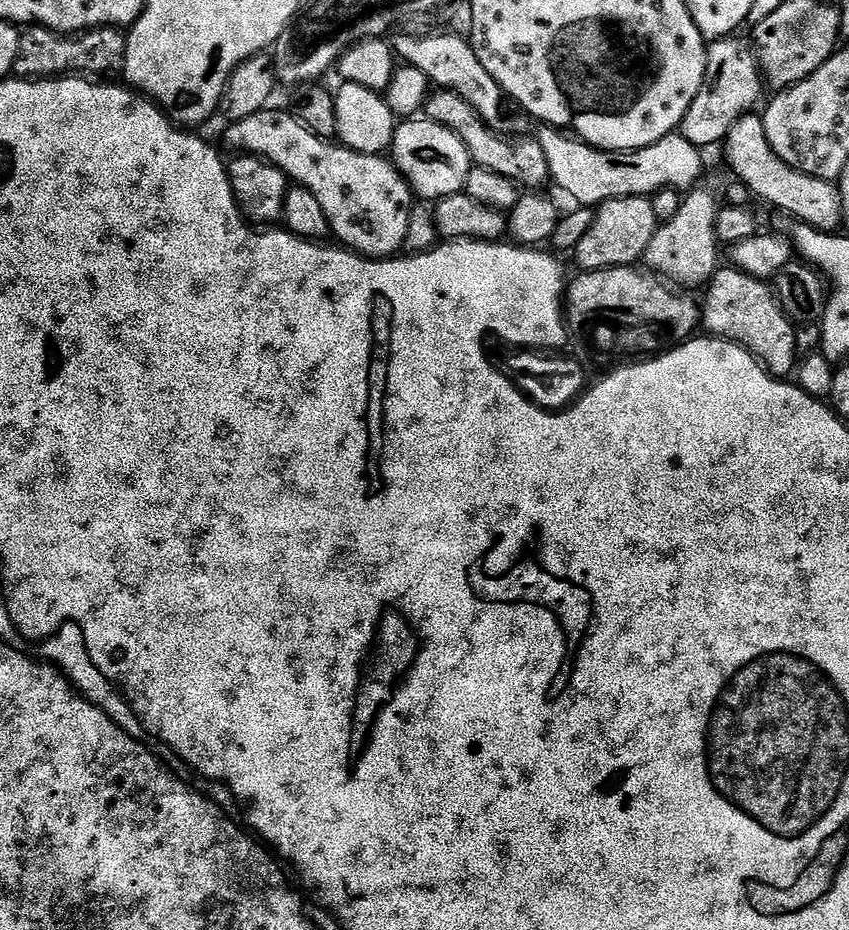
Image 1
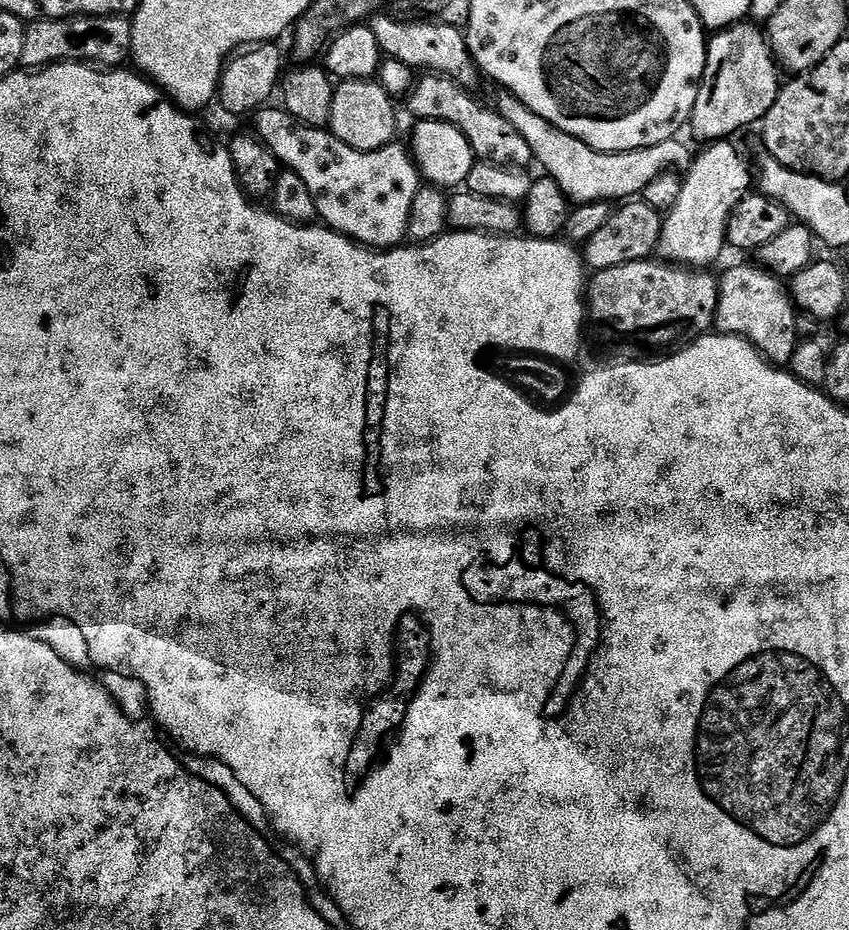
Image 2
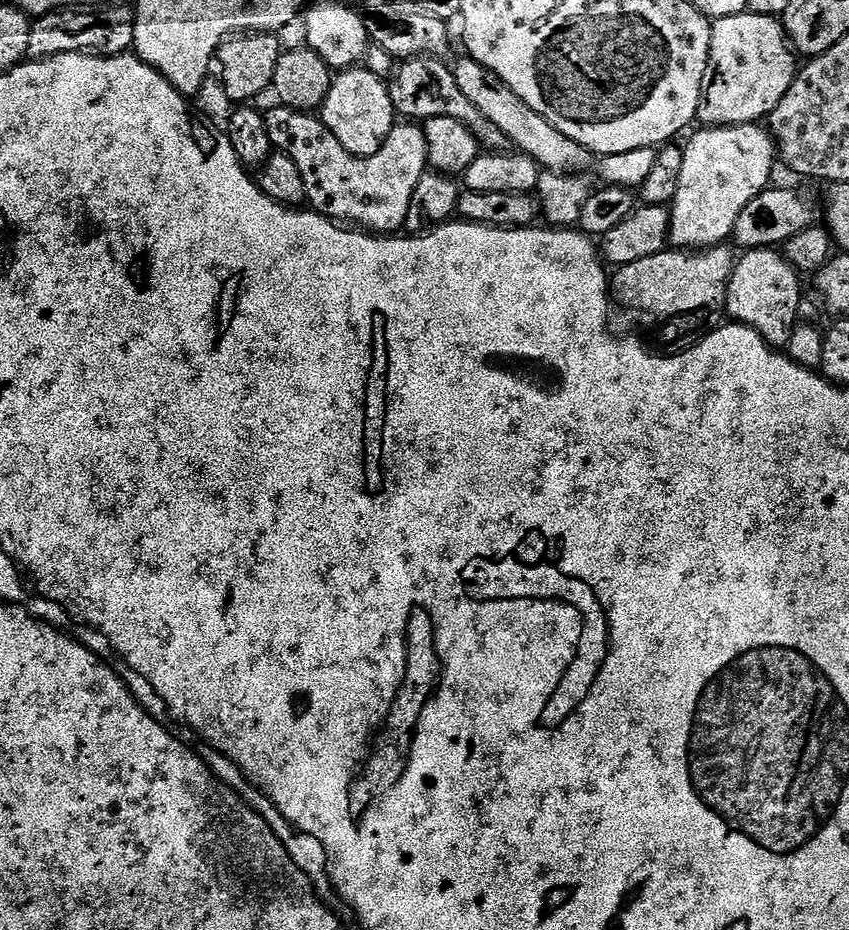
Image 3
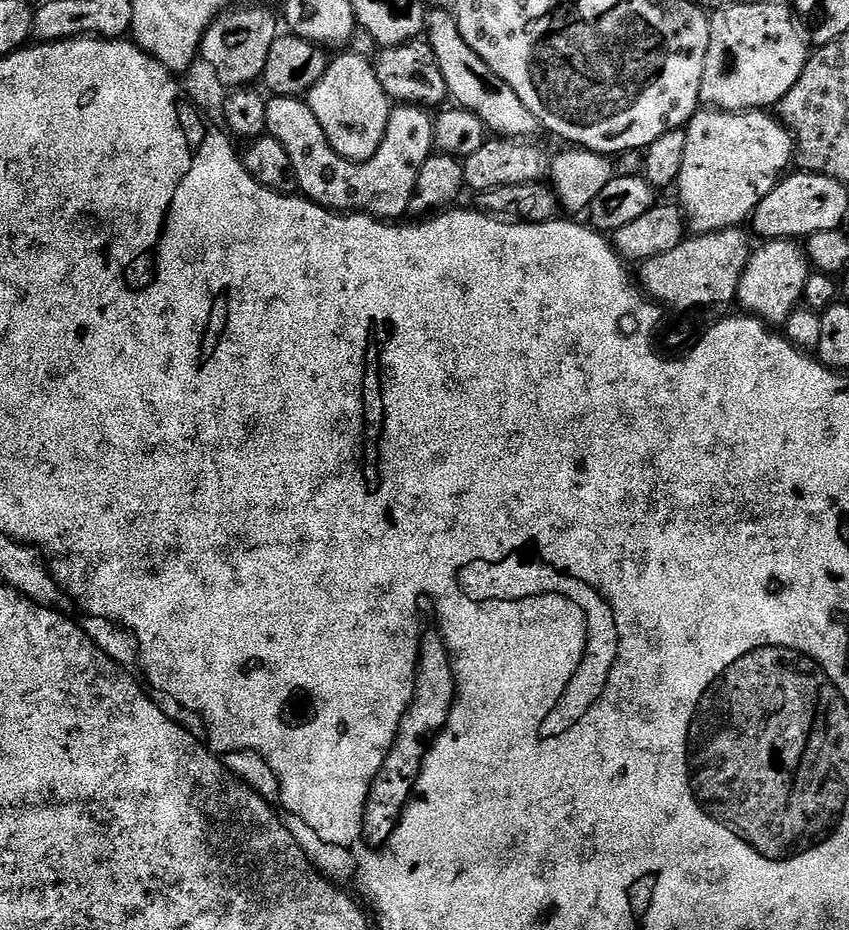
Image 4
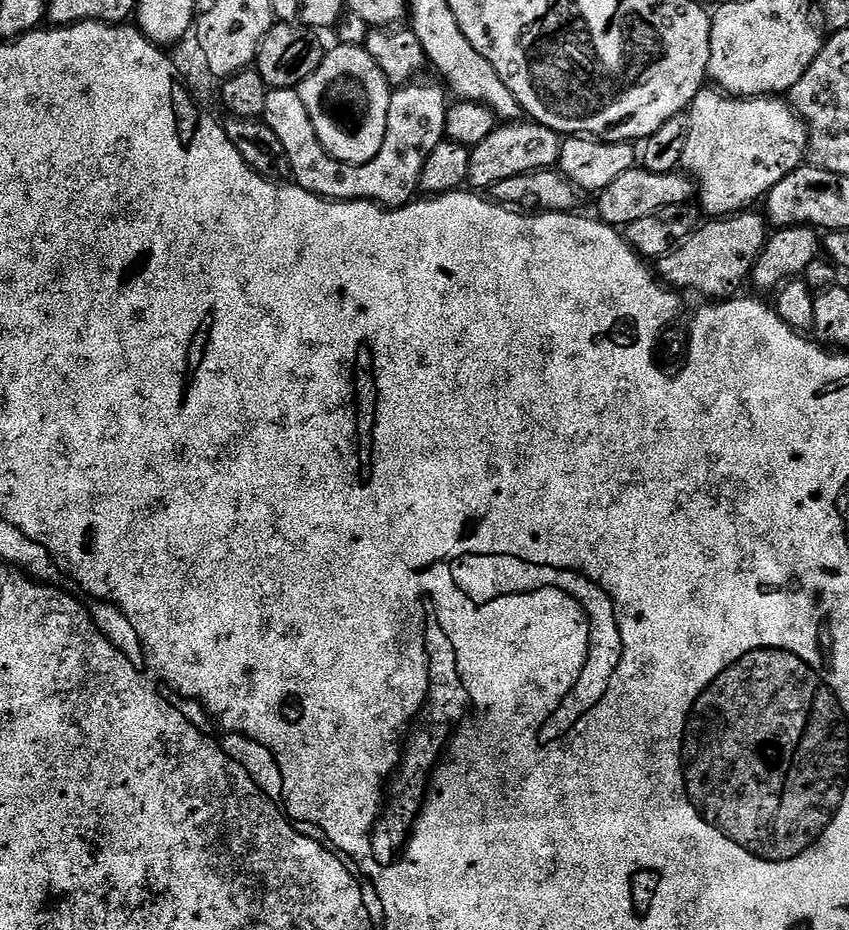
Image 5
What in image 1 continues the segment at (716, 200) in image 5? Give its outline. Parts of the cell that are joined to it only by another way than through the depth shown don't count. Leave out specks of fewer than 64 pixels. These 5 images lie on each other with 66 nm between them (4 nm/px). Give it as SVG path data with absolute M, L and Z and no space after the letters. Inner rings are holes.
M689 191L681 199L678 214L674 214L670 222L657 227L654 238L650 238L650 246L642 257L643 263L648 263L645 265L651 271L680 286L688 286L684 284L707 285L721 263L719 252L721 249L716 239L716 213L718 211L716 196L712 192L700 191Z

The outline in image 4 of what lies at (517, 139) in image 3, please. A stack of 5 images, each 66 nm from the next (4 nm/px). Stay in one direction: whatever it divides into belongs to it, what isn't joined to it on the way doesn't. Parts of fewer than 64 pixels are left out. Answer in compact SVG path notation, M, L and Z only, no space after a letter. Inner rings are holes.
M451 11L427 13L426 39L438 58L438 66L442 66L442 78L446 78L449 97L459 107L474 113L489 133L500 138L532 138L535 132L541 131L538 118L530 114L522 98L518 98L514 89L506 86L506 82L502 82L502 78L498 78L498 74L494 74L494 70L490 70L474 50L470 50L470 46L466 46L466 38L462 38Z

